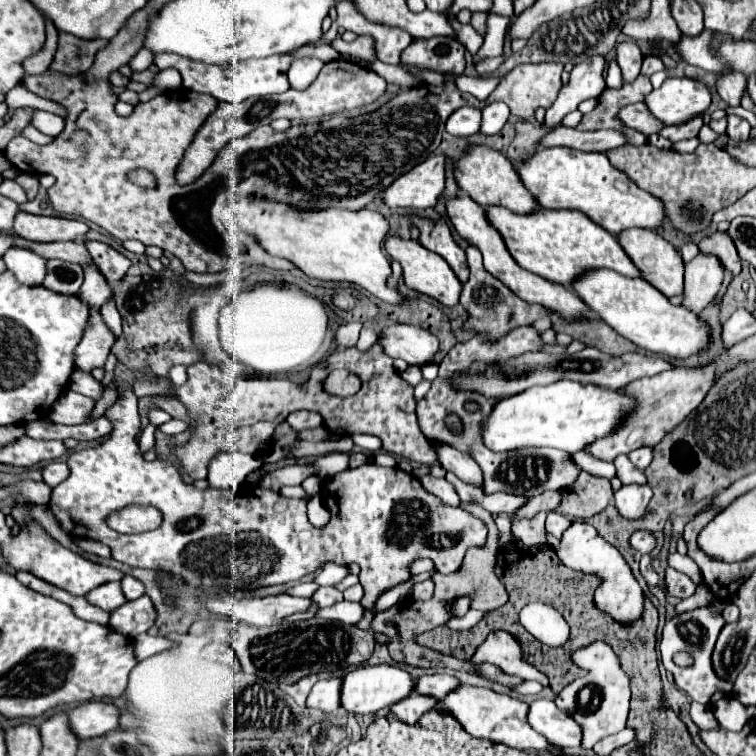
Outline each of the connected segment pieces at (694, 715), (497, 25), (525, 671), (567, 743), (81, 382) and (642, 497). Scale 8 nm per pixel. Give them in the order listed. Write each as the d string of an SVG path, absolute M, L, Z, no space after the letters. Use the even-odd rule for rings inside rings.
M693 701L690 705L690 717L701 730L717 730L719 724L713 716L711 709L705 705Z
M489 14L487 18L487 32L485 32L485 44L479 54L473 56L474 65L487 56L499 56L503 52L503 38L505 38L505 28L509 24L509 18Z
M499 630L499 632L489 634L487 640L481 644L481 648L471 658L471 666L467 672L473 676L479 676L477 666L481 664L493 664L509 676L519 676L523 680L537 680L543 686L549 686L547 676L521 658L521 648L509 632Z
M535 700L529 704L529 724L533 730L543 734L557 748L577 748L581 746L581 728L561 712L553 700Z
M73 370L73 378L69 380L69 390L85 394L93 400L99 400L101 392L103 392L103 386L91 374L81 374L81 370Z
M623 484L617 492L615 492L615 508L619 510L619 514L623 518L641 518L645 514L645 508L651 500L653 492L649 488L649 484Z

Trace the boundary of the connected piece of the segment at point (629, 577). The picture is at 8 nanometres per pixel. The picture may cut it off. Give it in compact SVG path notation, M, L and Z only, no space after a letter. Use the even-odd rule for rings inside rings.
M575 520L565 530L565 534L561 536L557 556L567 568L587 572L587 574L595 574L603 580L595 592L595 604L599 610L607 612L609 616L613 616L615 620L619 620L623 624L631 624L637 618L641 618L641 612L643 612L643 590L641 590L641 586L637 584L635 576L631 574L631 568L627 566L627 562L623 560L619 550L613 548L609 542L605 542L593 526L589 526L587 522Z

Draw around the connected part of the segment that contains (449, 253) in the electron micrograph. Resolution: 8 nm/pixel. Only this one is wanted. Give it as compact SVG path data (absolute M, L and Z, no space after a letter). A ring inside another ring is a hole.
M413 218L413 220L415 220L415 224L421 232L419 242L425 248L429 248L431 252L437 252L439 256L443 256L447 260L447 264L451 266L451 270L457 274L457 278L465 284L467 276L469 276L467 258L465 258L465 252L455 244L447 222L443 218L437 220L437 222L423 220L423 218Z

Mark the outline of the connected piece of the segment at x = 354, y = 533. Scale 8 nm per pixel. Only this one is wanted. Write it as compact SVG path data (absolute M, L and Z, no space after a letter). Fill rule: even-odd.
M127 388L105 410L105 416L113 422L111 436L95 448L85 448L69 456L67 464L71 468L71 476L53 488L49 508L67 534L71 530L75 538L99 540L111 548L115 560L135 566L135 568L165 570L165 572L181 576L193 586L201 586L205 578L205 588L211 588L211 584L233 586L237 582L237 572L241 568L241 590L253 590L261 586L301 580L305 574L315 572L327 560L335 564L343 564L343 566L357 562L360 566L360 584L365 590L365 596L361 600L365 614L361 622L357 622L357 626L361 630L369 630L371 620L375 616L373 608L375 608L377 598L383 592L391 590L393 586L407 582L409 562L417 558L431 558L435 562L435 568L441 574L453 574L455 570L461 568L467 548L483 546L487 538L487 526L483 520L475 518L463 508L441 504L441 500L427 494L419 486L419 480L413 474L407 474L397 466L383 468L373 462L351 470L351 494L347 494L349 508L345 508L345 498L343 494L339 494L339 490L335 492L335 496L327 500L329 502L327 506L331 508L331 522L323 530L311 526L307 517L305 500L285 498L279 492L265 490L261 486L253 486L251 490L239 496L237 494L227 496L225 492L215 490L215 488L195 490L195 510L185 510L185 482L181 474L177 472L177 468L163 460L145 462L143 456L139 454L137 438L141 430L141 420L137 412L137 396L133 394L133 390ZM185 538L191 538L191 544L183 544Z

